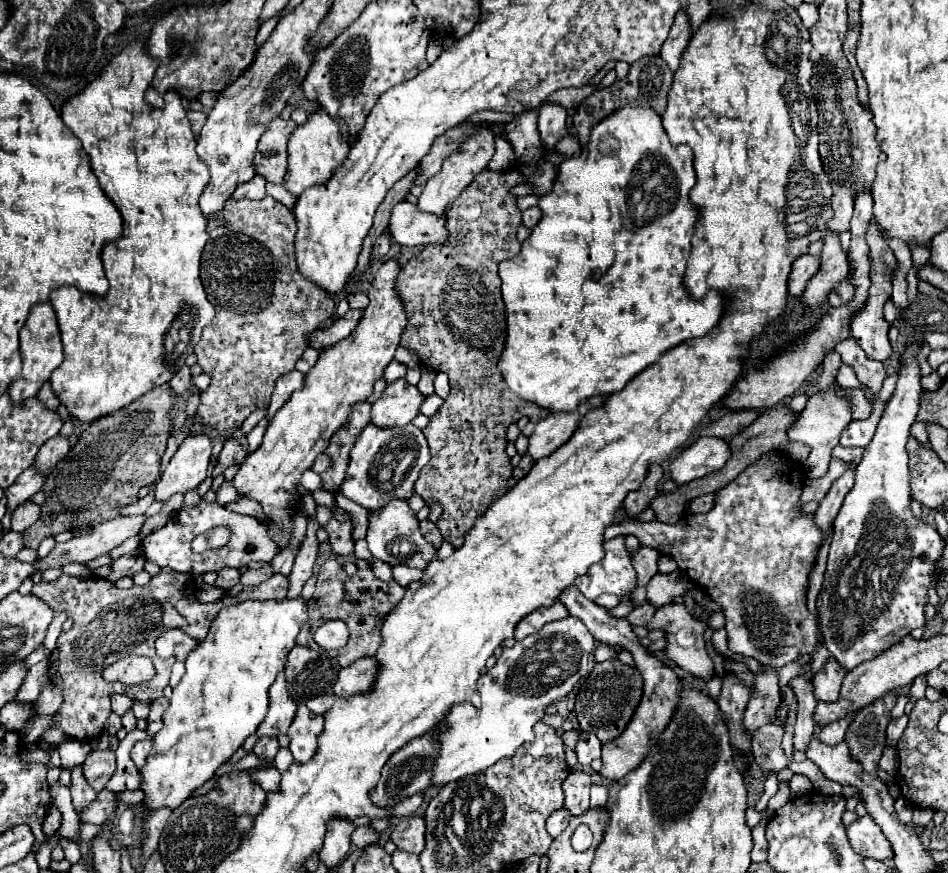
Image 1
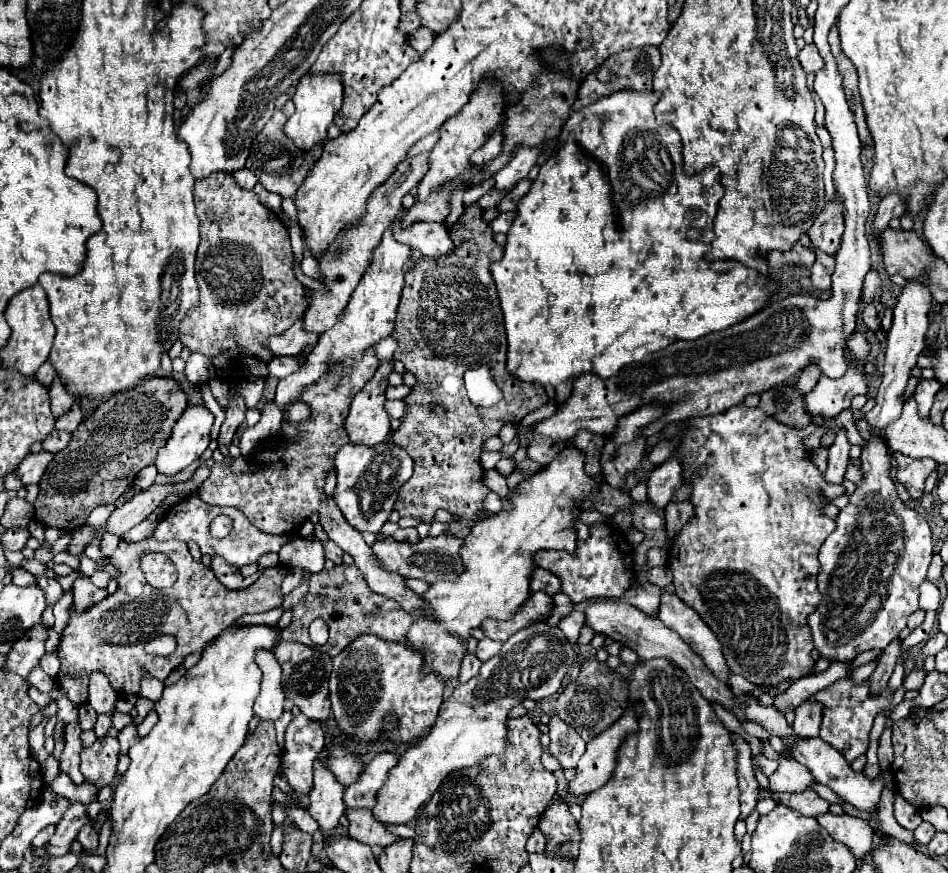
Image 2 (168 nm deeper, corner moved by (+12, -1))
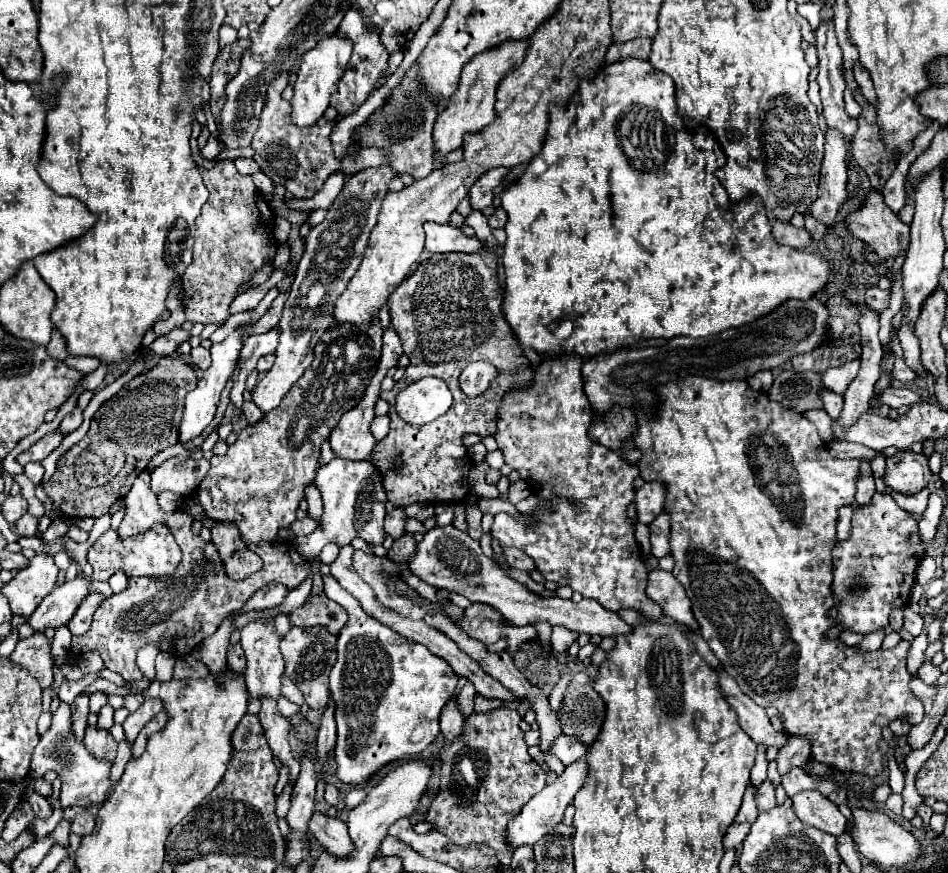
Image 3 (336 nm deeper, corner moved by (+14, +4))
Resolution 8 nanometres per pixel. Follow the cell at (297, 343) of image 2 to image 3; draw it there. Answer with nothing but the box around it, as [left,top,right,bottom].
[230,328,278,406]

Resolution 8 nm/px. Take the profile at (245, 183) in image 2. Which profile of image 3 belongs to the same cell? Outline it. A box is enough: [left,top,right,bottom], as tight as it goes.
[234,158,260,174]

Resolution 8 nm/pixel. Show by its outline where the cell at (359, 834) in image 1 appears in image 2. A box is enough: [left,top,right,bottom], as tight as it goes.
[346,809,396,847]

